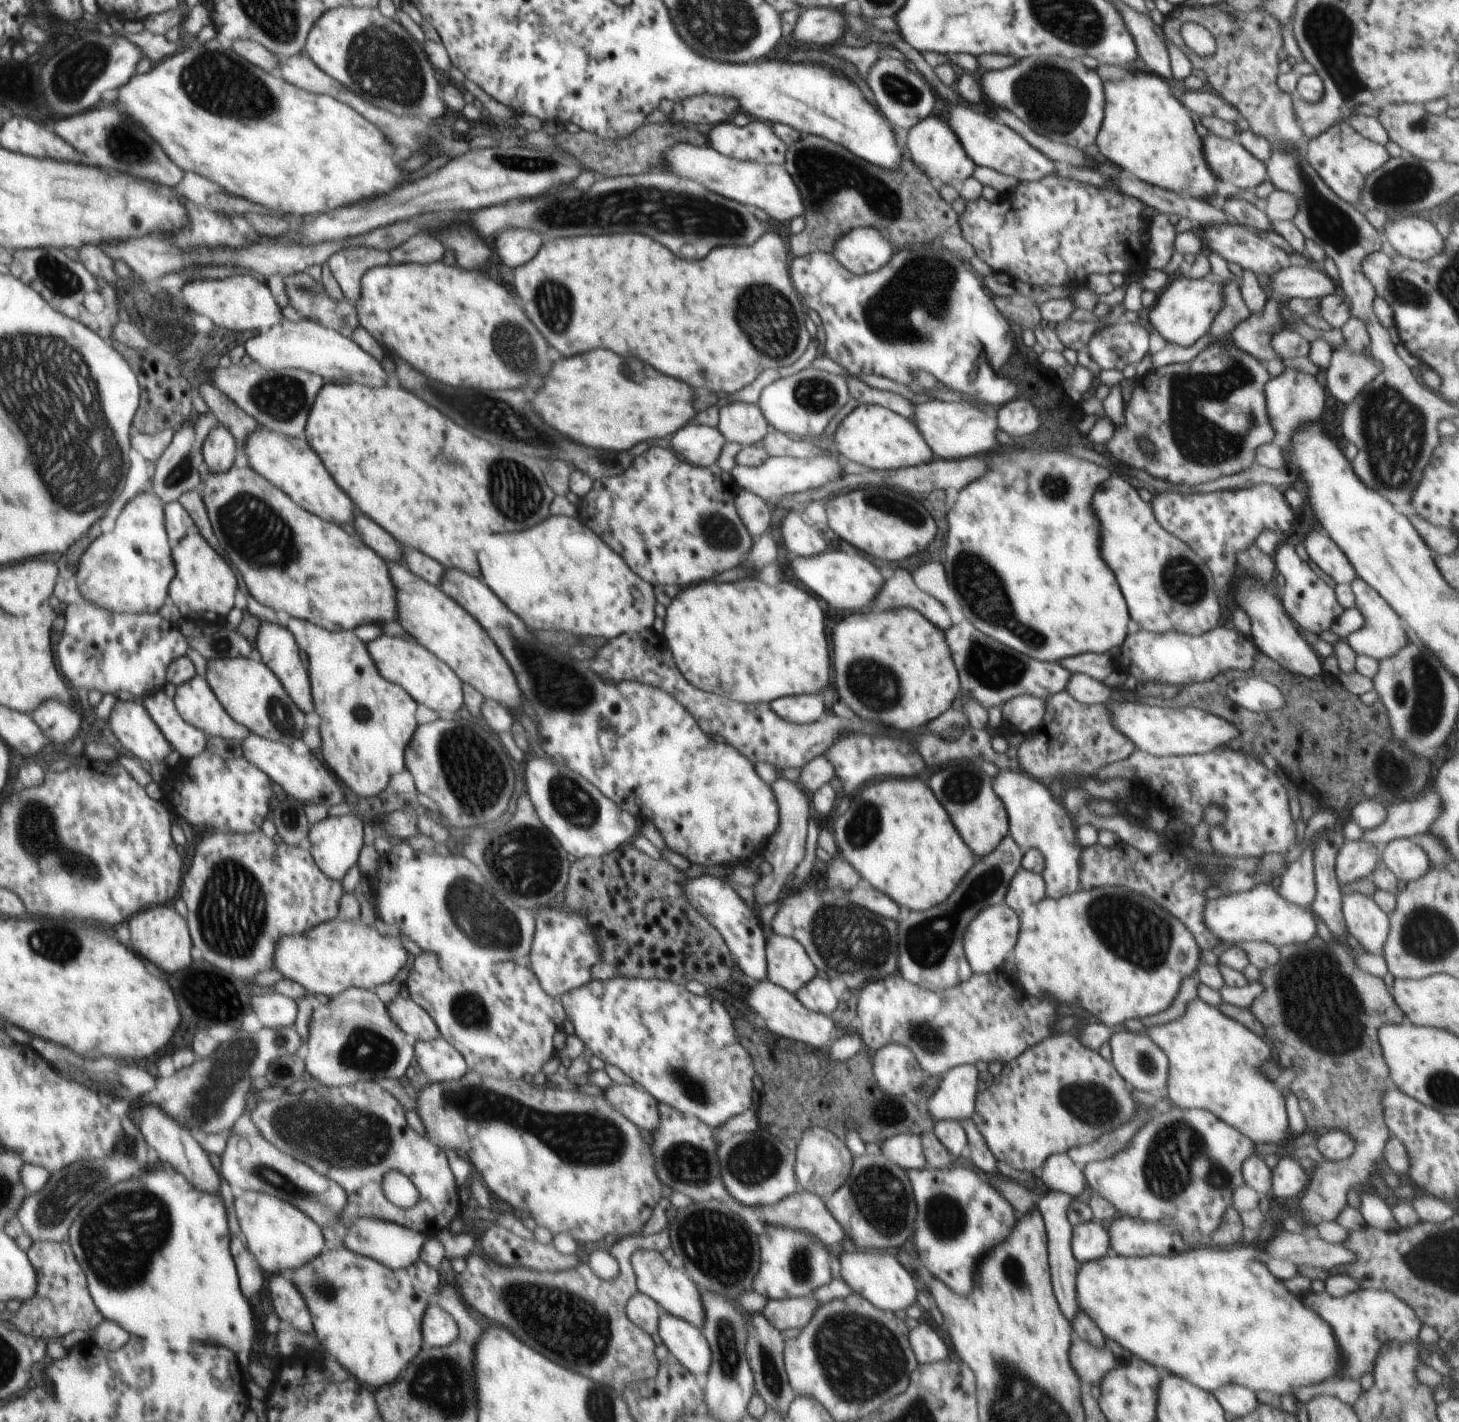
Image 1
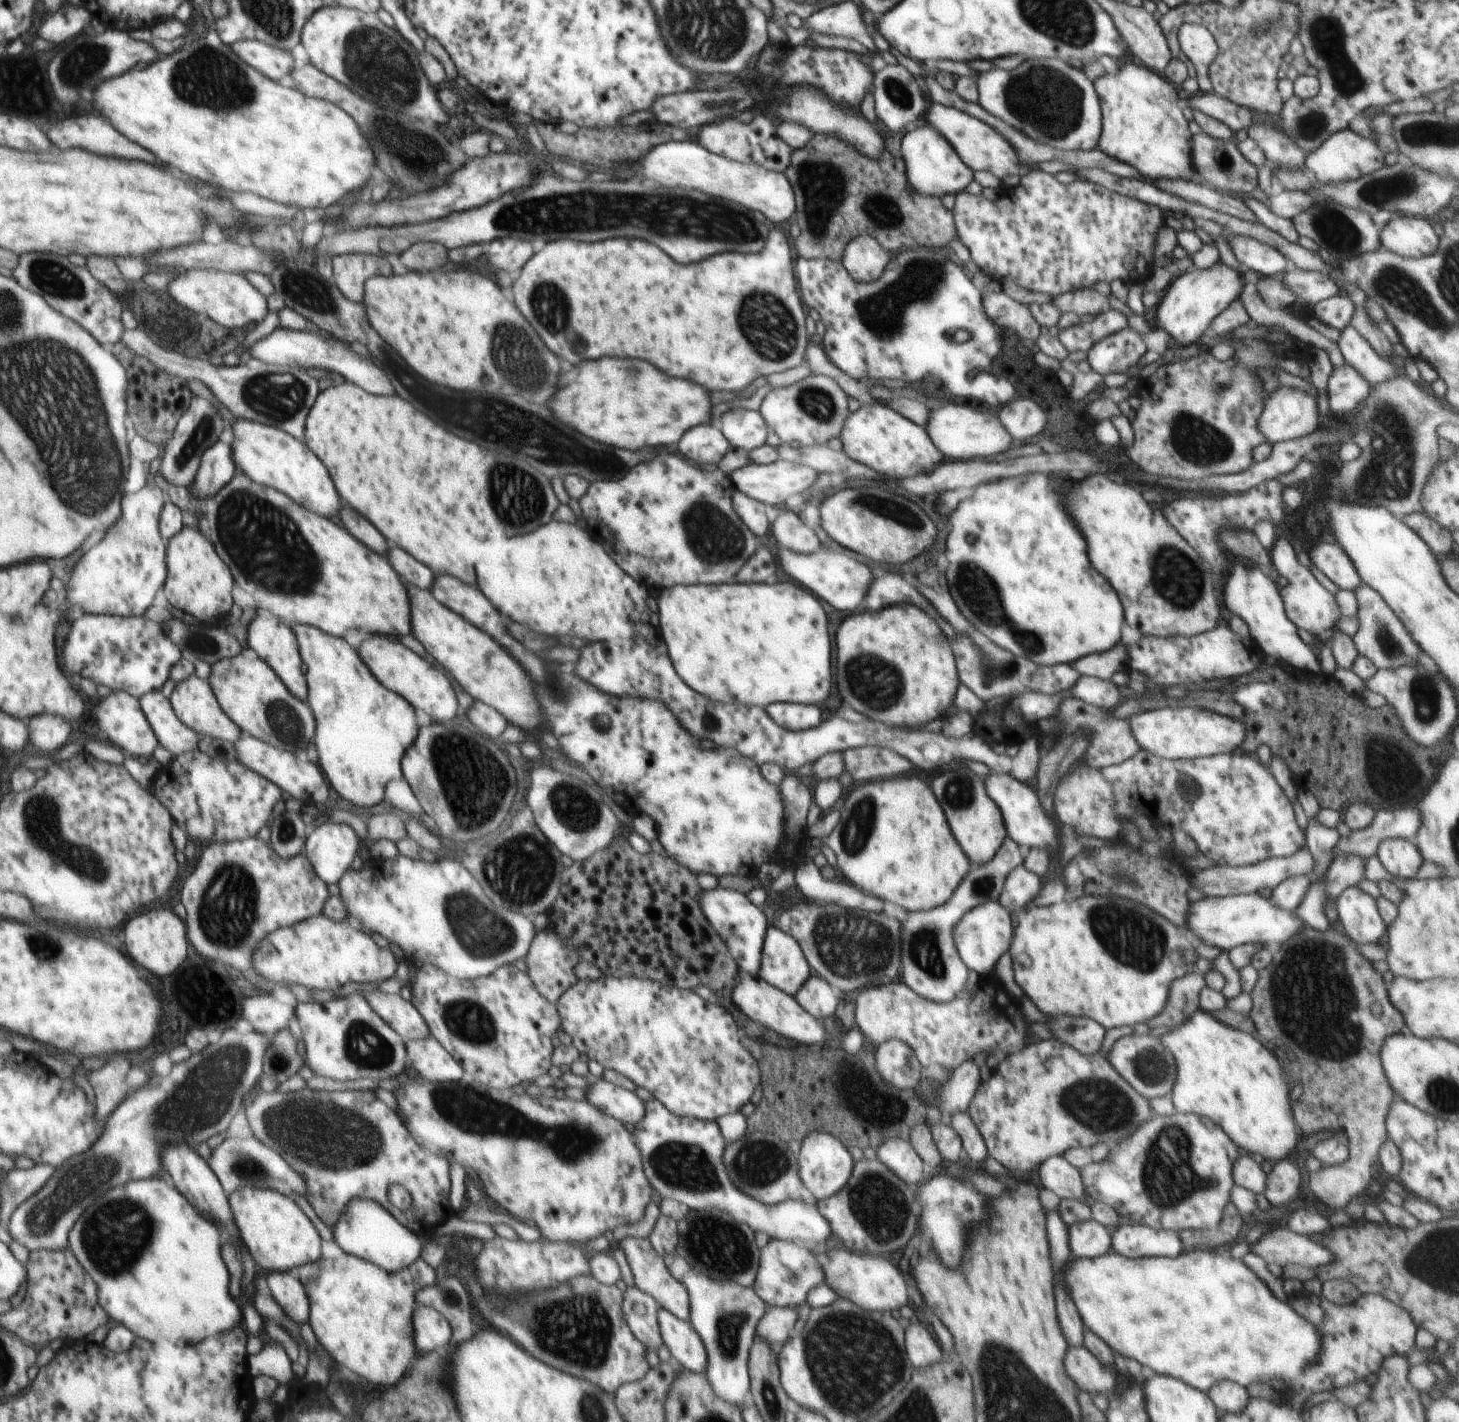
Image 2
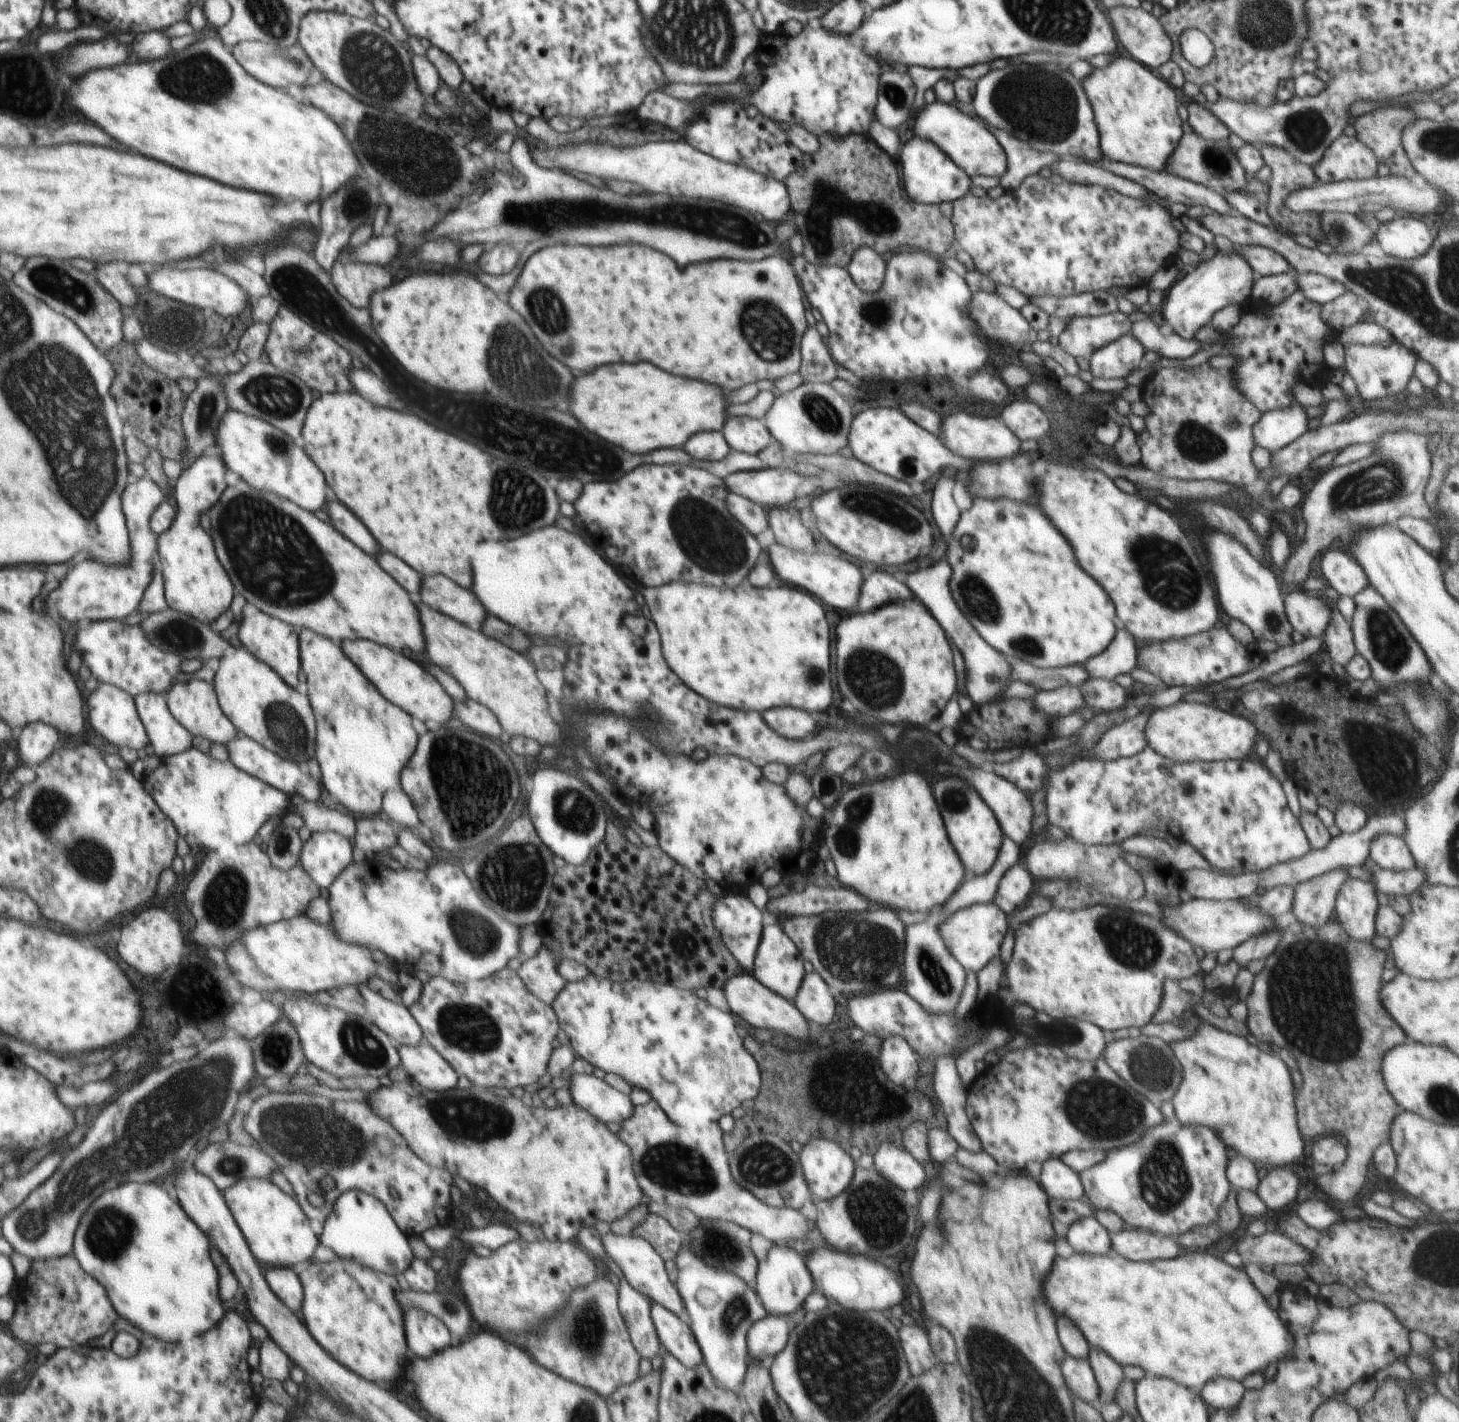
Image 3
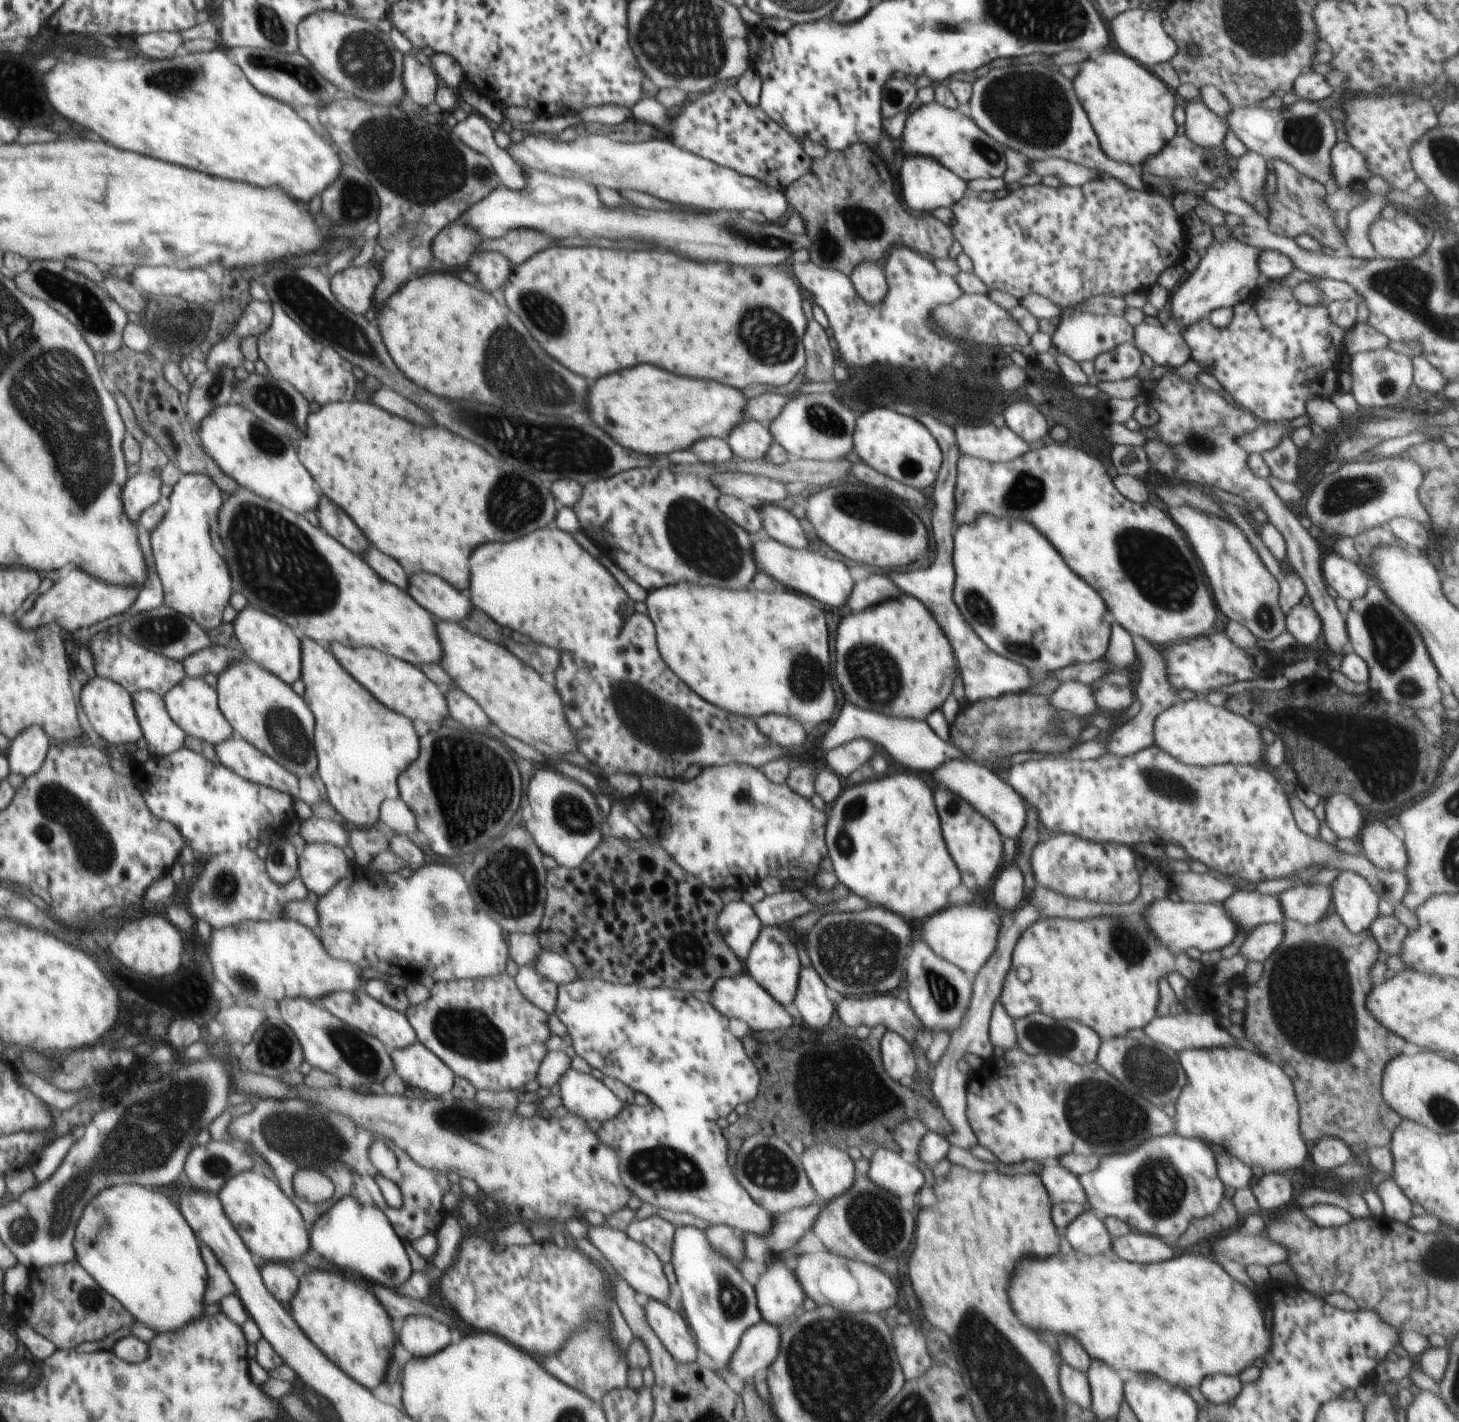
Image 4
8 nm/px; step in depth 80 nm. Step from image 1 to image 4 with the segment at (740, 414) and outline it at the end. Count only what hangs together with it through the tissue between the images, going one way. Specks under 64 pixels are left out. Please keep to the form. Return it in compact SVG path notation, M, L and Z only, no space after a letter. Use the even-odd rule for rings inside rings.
M744 420L726 438L731 451L741 460L756 460L761 462L774 442L768 429L758 421Z

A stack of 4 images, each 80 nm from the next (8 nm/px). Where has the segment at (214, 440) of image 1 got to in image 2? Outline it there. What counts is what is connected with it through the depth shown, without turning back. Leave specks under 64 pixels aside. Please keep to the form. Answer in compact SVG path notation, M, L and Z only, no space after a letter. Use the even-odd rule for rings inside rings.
M218 440L201 456L200 468L187 490L197 499L209 499L226 486L238 472L231 457L231 444Z

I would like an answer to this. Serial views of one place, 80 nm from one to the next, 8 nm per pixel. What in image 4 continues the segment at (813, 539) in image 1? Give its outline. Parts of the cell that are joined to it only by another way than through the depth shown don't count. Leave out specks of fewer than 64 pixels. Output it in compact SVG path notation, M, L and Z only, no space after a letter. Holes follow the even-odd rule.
M776 503L765 504L759 508L762 526L768 536L785 544L787 547L797 549L809 548L798 518L790 511L778 506Z

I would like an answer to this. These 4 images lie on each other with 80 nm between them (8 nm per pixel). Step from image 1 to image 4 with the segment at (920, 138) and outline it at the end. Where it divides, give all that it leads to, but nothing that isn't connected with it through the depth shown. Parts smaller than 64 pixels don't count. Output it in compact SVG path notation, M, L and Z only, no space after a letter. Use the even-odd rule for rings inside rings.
M914 157L904 160L899 172L901 196L910 210L914 212L930 212L940 206L952 206L969 193L967 182L955 175L941 163L930 157Z

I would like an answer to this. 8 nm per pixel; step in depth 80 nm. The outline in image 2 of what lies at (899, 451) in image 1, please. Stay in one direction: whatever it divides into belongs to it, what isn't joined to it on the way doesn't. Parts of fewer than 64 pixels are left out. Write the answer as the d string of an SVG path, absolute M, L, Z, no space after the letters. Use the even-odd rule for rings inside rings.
M862 405L845 420L840 439L844 452L855 461L888 478L905 479L930 473L946 462L941 450L932 442L926 428L904 418L890 406Z

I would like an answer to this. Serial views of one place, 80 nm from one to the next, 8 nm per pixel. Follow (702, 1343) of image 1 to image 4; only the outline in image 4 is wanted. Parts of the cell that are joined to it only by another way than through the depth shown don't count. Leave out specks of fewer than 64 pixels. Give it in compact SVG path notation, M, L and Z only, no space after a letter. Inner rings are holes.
M649 1299L644 1310L648 1324L676 1362L696 1361L695 1338L682 1315L656 1299Z

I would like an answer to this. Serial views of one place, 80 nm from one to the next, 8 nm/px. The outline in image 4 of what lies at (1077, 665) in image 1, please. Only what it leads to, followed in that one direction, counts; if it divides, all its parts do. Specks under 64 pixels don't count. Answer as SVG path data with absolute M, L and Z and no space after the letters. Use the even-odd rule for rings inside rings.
M1111 624L1111 637L1109 647L1104 658L1106 659L1111 672L1117 670L1127 671L1136 660L1135 648L1131 634L1120 624Z

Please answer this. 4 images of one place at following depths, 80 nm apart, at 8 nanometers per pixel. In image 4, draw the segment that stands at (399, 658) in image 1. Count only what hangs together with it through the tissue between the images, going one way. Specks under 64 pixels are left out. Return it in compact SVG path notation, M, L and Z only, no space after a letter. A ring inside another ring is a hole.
M337 642L329 645L342 668L390 710L397 711L411 721L423 720L432 727L441 725L442 719L449 715L444 688L430 681L416 665L378 649L354 649Z

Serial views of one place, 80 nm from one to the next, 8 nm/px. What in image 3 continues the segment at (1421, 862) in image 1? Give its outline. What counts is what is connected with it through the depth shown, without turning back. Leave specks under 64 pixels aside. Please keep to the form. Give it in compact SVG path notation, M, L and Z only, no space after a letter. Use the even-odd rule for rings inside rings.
M1379 834L1372 839L1369 858L1379 867L1402 872L1415 868L1415 860L1409 846L1400 835Z

